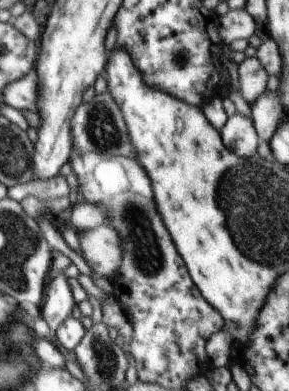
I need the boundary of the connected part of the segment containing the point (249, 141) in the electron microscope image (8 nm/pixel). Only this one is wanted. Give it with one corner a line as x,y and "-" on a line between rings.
235,113
227,118
220,134
226,148
235,155
248,158
257,153
258,133
251,118

